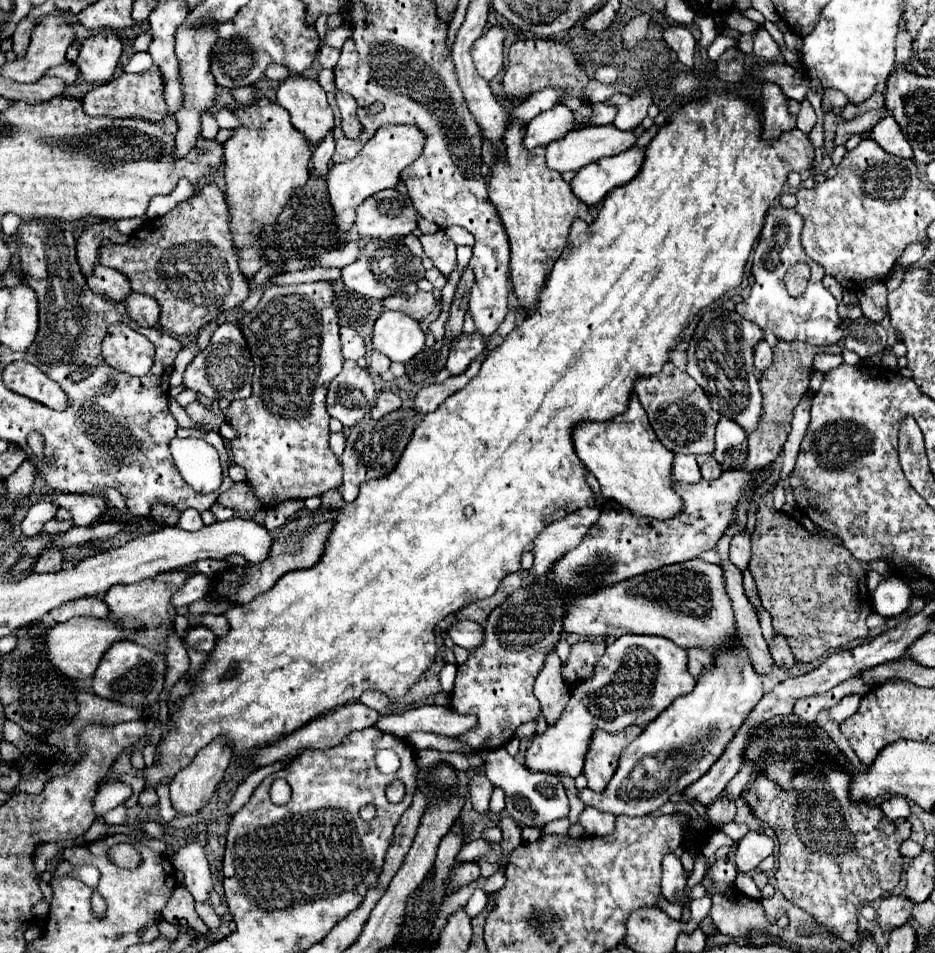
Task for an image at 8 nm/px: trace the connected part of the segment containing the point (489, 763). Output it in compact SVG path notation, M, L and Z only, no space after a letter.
M498 748L498 750L490 750L490 752L482 752L480 754L484 758L484 768L486 768L486 776L490 776L494 786L502 786L506 792L506 812L522 826L544 826L552 820L564 818L570 812L568 806L568 798L566 798L566 790L560 782L558 776L550 776L550 774L540 774L540 772L530 772L524 764L516 762L506 748Z

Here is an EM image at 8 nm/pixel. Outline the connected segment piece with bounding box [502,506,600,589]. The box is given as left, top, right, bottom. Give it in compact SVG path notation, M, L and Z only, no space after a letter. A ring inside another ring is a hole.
M592 506L592 508L580 508L548 524L544 532L540 532L540 536L536 536L534 540L534 548L532 548L534 566L530 570L517 571L506 576L502 585L517 589L526 586L525 577L528 574L536 574L536 576L548 574L552 570L552 564L560 560L560 556L564 556L568 550L580 544L580 540L584 538L588 528L598 520L598 516L600 516L600 508Z

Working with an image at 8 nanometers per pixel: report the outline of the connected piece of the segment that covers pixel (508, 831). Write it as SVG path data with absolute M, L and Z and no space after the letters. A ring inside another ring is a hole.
M500 816L498 826L502 828L502 842L500 842L500 846L502 846L502 850L504 850L506 854L510 854L510 852L512 852L514 848L518 848L520 842L522 842L520 828L516 826L516 822L514 822L510 816Z

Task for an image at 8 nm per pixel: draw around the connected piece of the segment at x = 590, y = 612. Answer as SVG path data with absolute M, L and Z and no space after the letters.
M688 560L662 566L660 570L632 576L620 584L596 588L592 592L560 590L556 584L548 584L546 578L530 580L530 586L542 582L560 598L564 606L564 632L614 638L622 634L664 636L686 650L704 648L712 658L740 642L730 598L722 584L722 568L718 564Z

